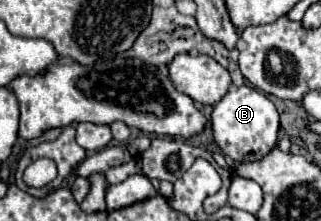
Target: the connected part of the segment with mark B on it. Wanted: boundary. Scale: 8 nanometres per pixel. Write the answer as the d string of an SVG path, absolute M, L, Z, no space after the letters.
M243 85L231 89L211 111L209 127L213 131L213 139L223 151L223 155L231 157L237 163L257 161L265 157L277 145L279 133L279 113L275 105L255 87Z

